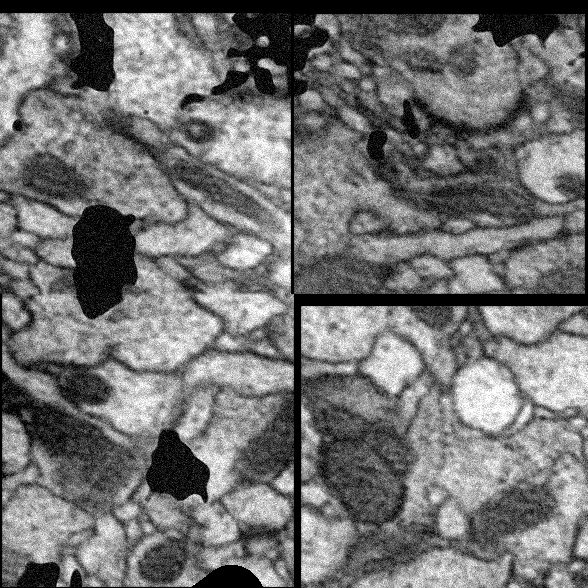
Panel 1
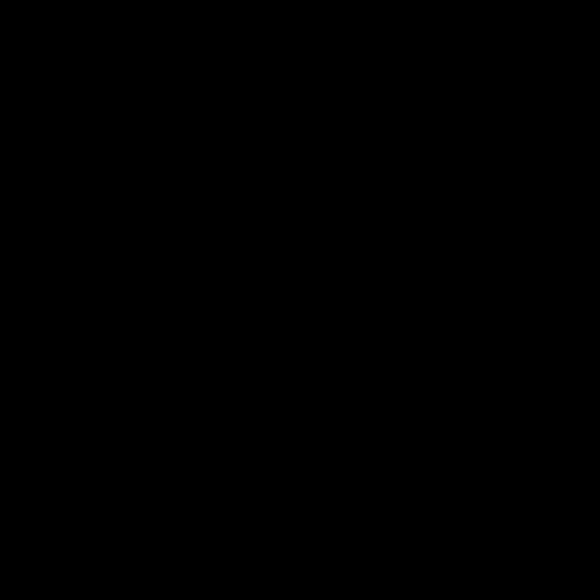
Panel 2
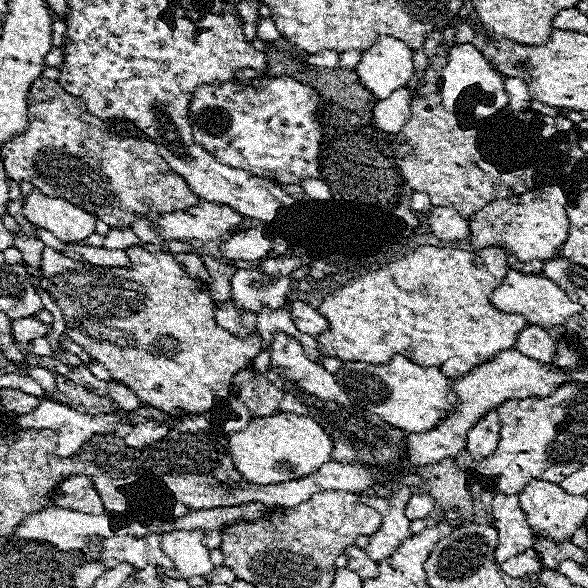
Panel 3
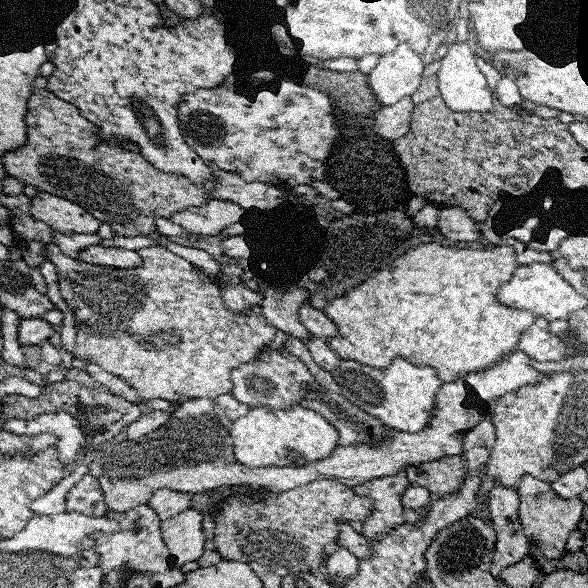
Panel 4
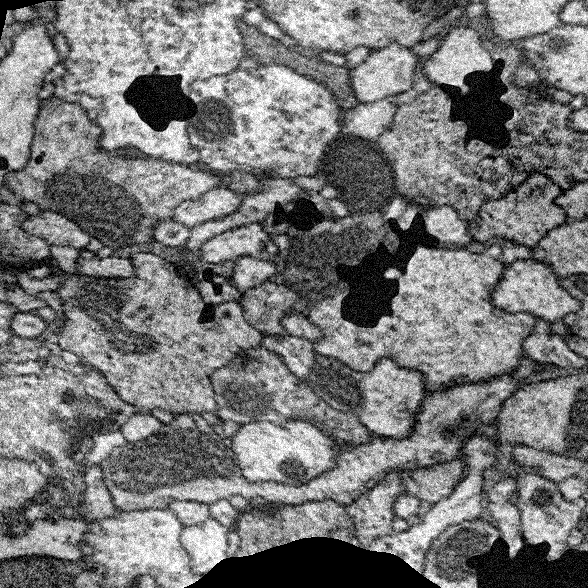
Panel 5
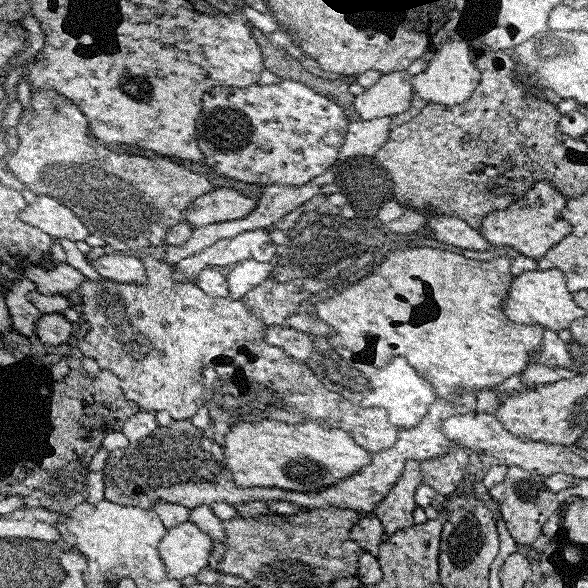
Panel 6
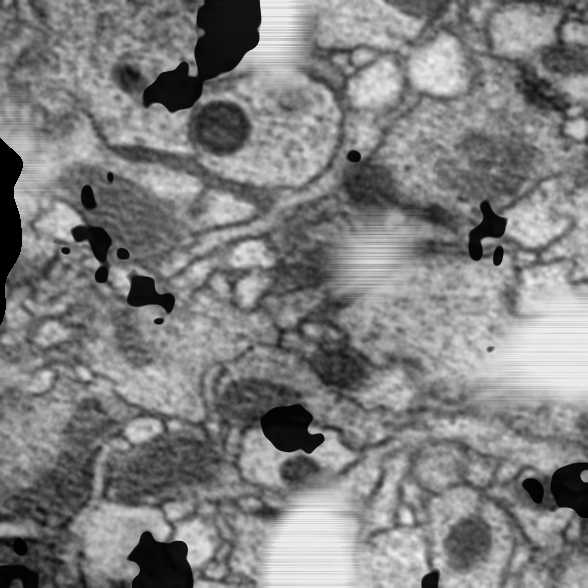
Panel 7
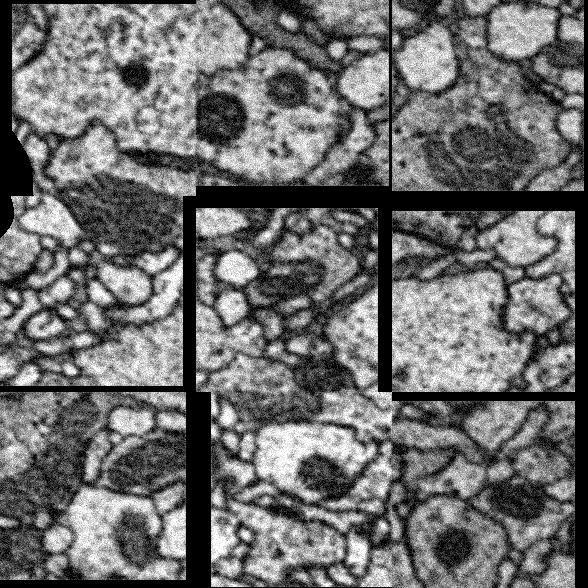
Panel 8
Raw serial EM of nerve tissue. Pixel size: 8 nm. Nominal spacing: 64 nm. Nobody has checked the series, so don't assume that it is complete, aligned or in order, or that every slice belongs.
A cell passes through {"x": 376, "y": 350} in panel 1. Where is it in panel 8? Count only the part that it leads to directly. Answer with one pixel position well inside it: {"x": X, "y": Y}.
{"x": 368, "y": 84}

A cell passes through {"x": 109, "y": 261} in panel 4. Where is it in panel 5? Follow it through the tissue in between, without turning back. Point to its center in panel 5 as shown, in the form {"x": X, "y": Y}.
{"x": 119, "y": 267}

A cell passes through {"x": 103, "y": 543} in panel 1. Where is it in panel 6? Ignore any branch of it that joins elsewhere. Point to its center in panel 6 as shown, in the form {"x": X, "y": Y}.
{"x": 398, "y": 511}

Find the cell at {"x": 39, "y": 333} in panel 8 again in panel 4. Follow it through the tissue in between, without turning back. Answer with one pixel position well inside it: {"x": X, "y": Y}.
{"x": 32, "y": 332}

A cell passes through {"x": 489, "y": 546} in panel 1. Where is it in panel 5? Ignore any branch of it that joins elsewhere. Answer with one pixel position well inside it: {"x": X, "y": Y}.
{"x": 525, "y": 215}

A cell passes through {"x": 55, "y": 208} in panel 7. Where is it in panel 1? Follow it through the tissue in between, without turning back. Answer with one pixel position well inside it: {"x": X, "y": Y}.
{"x": 41, "y": 220}

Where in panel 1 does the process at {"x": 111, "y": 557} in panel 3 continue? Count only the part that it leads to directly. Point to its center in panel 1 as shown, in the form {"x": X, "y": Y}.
{"x": 428, "y": 266}

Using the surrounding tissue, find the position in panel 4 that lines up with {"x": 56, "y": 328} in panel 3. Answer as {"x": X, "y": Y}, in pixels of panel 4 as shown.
{"x": 58, "y": 328}

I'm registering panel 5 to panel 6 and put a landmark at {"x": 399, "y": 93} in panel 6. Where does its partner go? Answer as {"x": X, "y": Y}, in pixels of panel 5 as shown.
{"x": 397, "y": 75}

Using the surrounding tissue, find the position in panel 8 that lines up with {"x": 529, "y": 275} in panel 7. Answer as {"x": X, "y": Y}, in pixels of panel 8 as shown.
{"x": 516, "y": 290}

